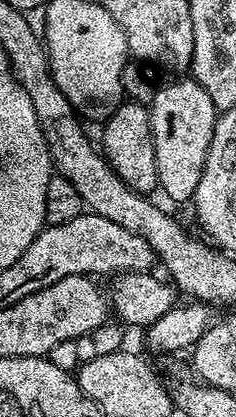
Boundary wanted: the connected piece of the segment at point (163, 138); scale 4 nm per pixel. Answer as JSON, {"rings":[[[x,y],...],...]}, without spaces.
{"rings":[[[176,78],[173,84],[161,83],[156,89],[150,105],[150,130],[154,142],[154,158],[158,166],[159,191],[165,192],[172,200],[191,201],[198,190],[198,182],[202,182],[202,170],[206,166],[206,154],[210,150],[210,142],[214,138],[214,126],[218,111],[210,94],[193,78]]]}

